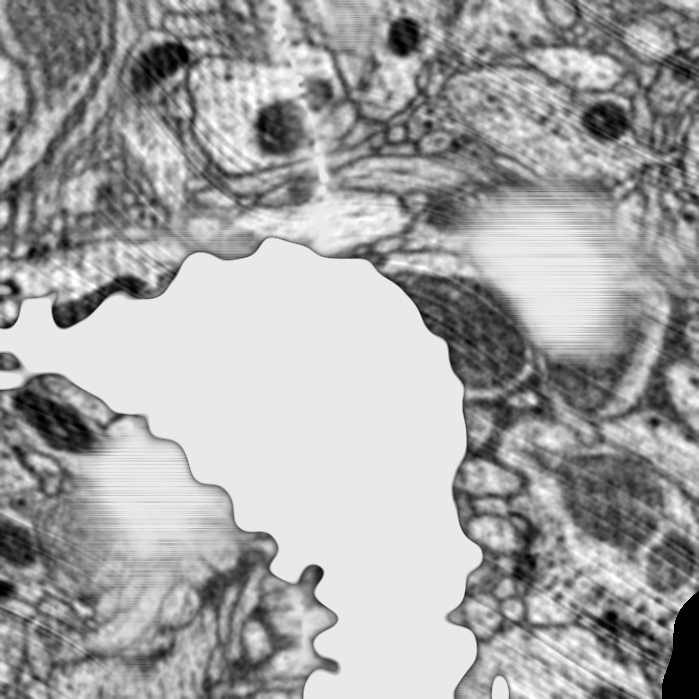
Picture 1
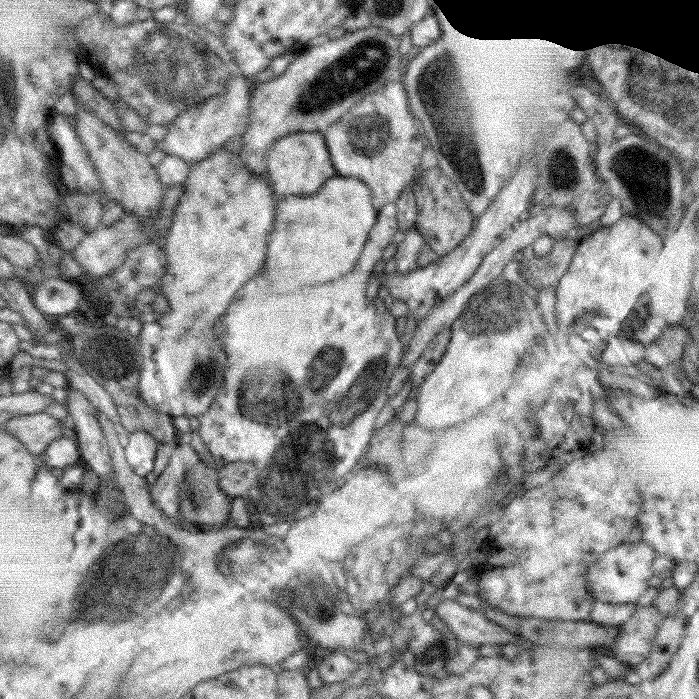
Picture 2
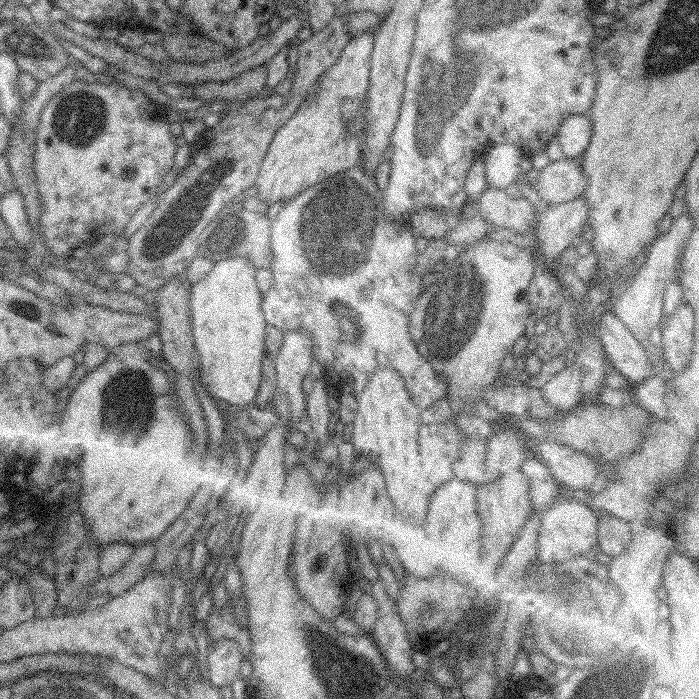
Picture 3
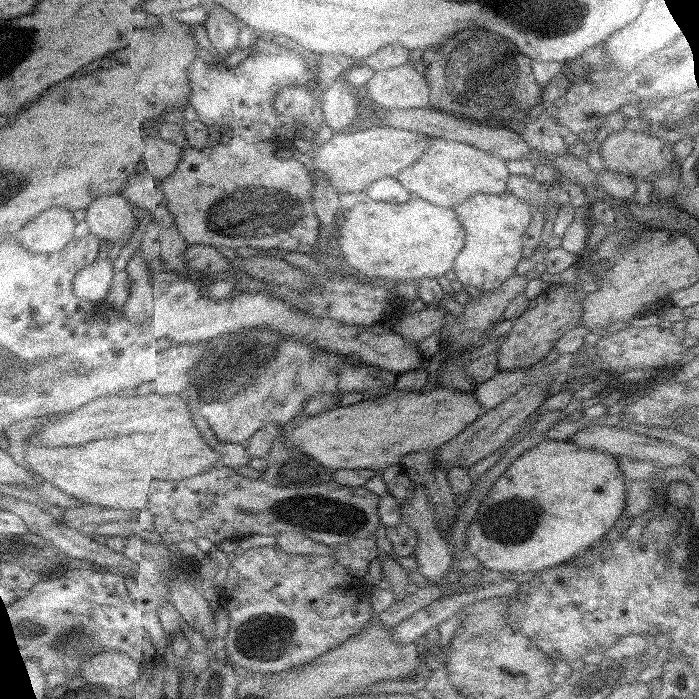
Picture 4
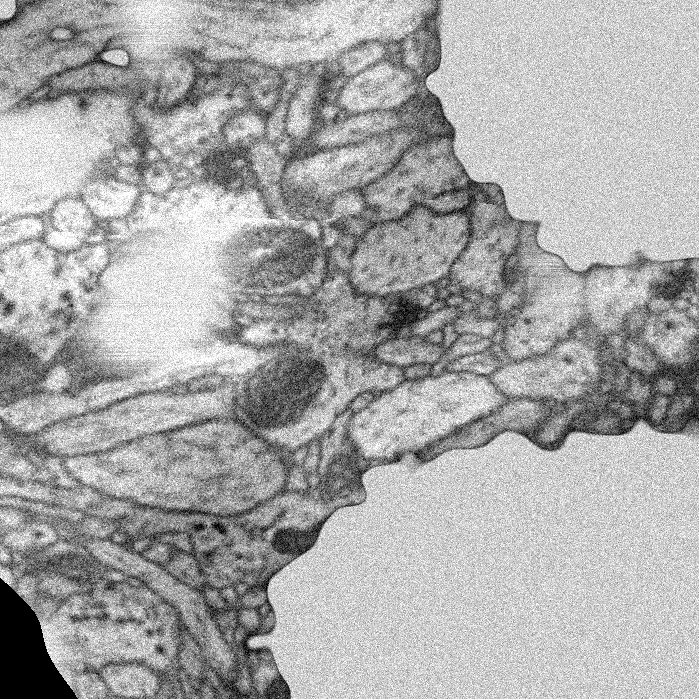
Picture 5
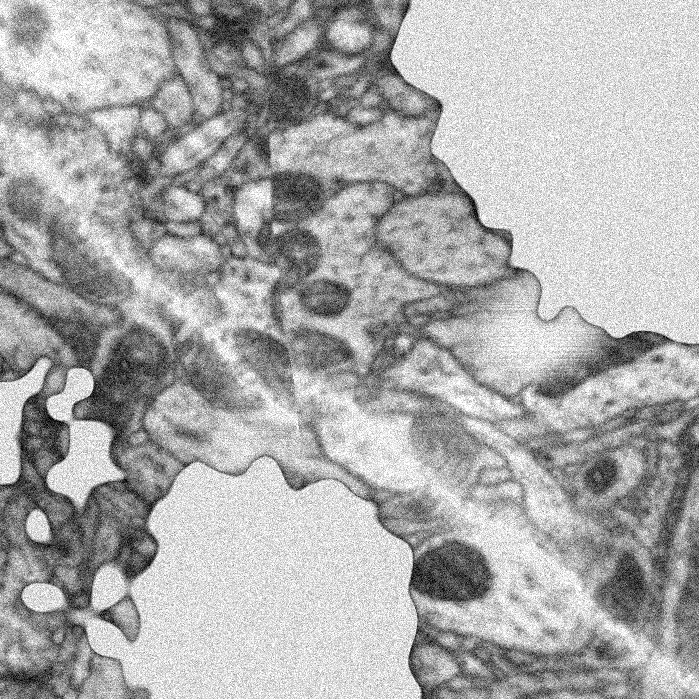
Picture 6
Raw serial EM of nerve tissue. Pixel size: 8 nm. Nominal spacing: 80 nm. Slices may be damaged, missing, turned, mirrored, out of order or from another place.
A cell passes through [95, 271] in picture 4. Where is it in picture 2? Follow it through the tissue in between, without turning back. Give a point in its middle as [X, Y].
[140, 453]

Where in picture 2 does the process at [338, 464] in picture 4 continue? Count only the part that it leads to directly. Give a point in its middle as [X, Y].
[487, 336]

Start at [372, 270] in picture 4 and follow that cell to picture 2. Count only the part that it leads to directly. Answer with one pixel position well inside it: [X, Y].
[318, 237]

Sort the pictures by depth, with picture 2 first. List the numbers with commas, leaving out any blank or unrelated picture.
2, 6, 1, 3, 5, 4

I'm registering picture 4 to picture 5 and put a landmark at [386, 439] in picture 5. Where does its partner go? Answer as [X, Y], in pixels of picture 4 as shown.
[359, 451]

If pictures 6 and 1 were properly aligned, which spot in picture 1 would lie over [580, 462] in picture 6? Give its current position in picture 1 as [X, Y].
[124, 206]

